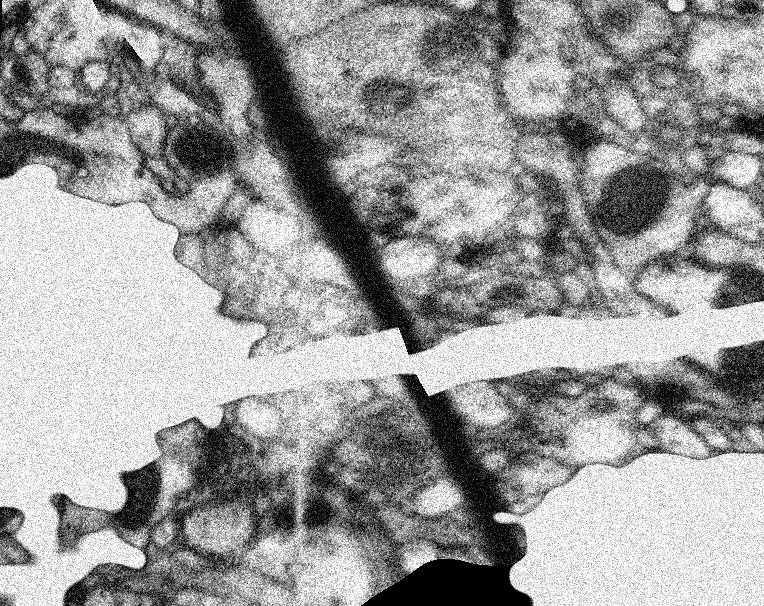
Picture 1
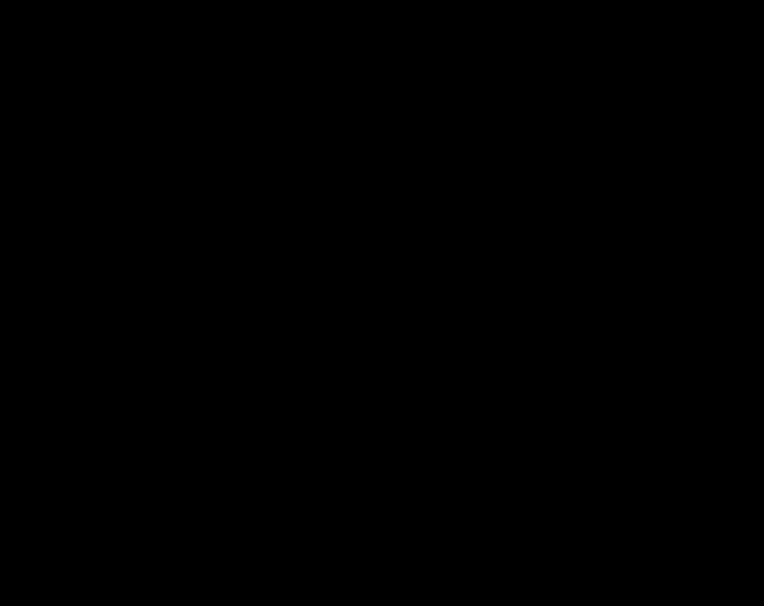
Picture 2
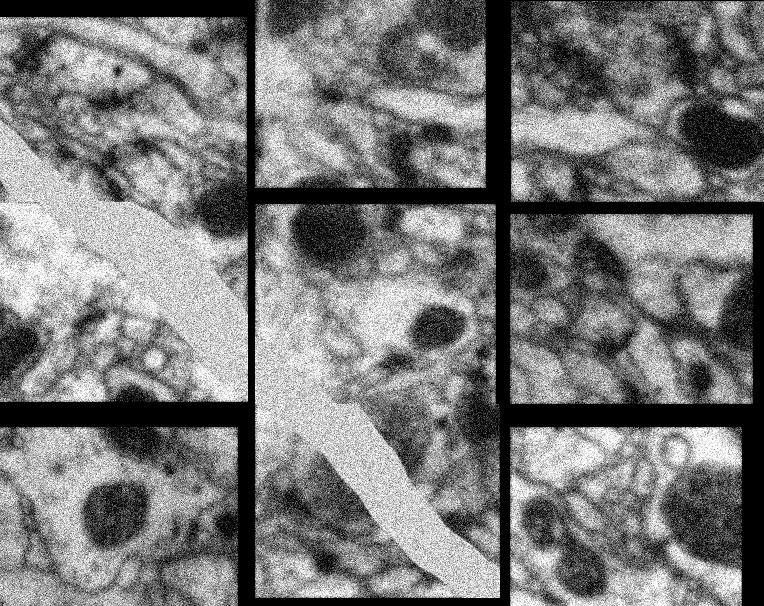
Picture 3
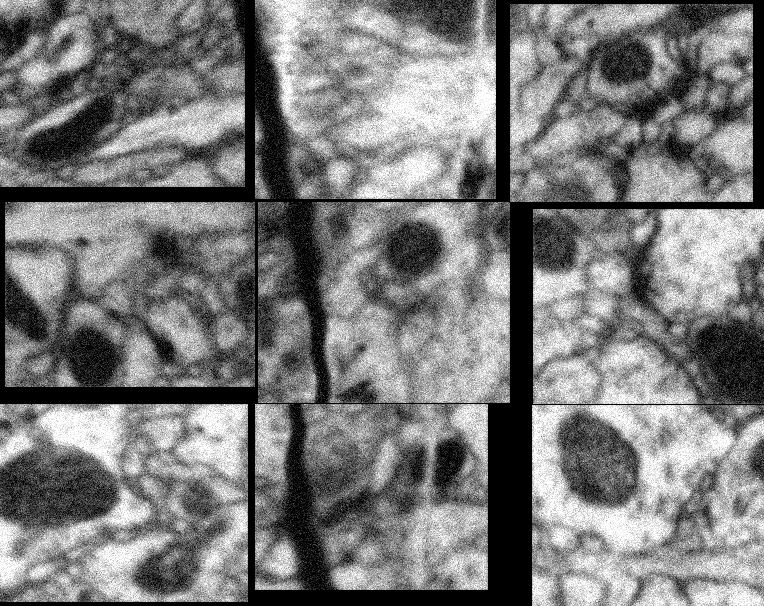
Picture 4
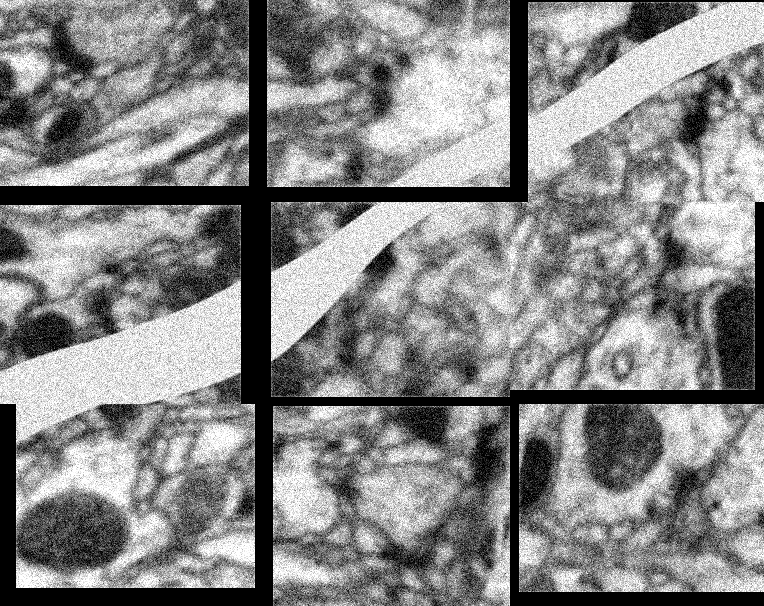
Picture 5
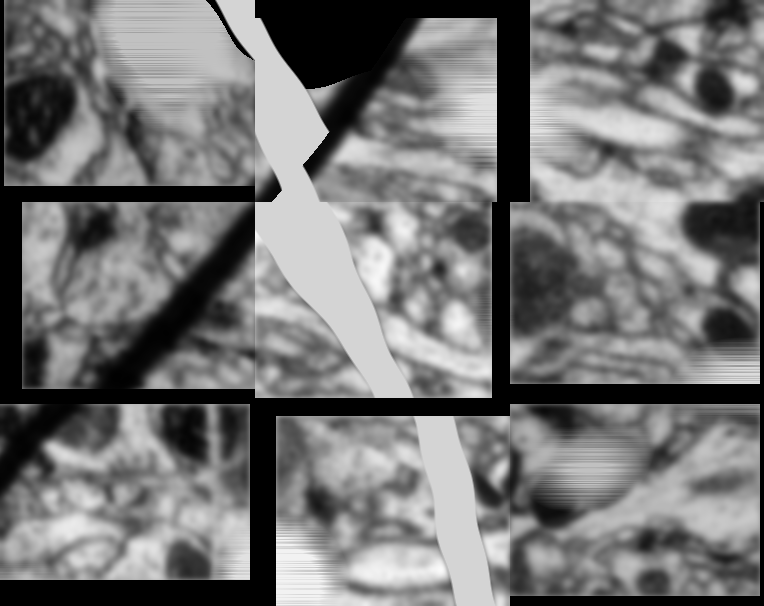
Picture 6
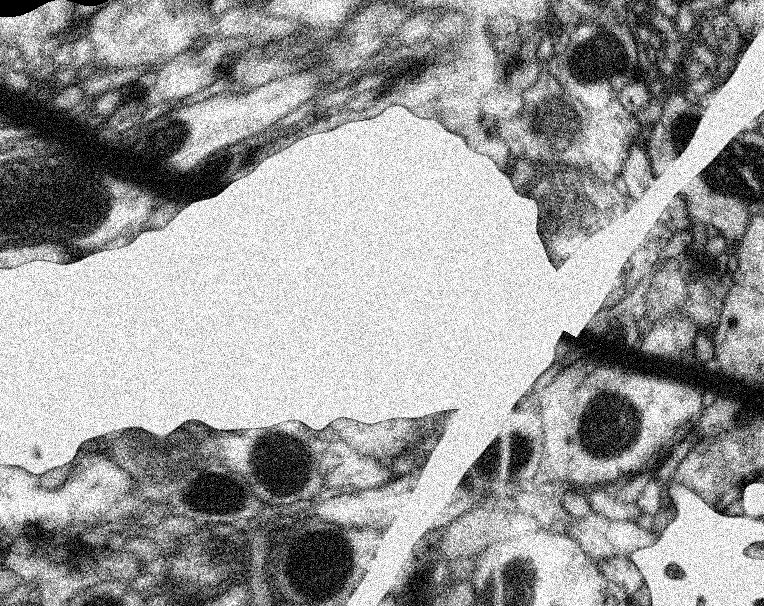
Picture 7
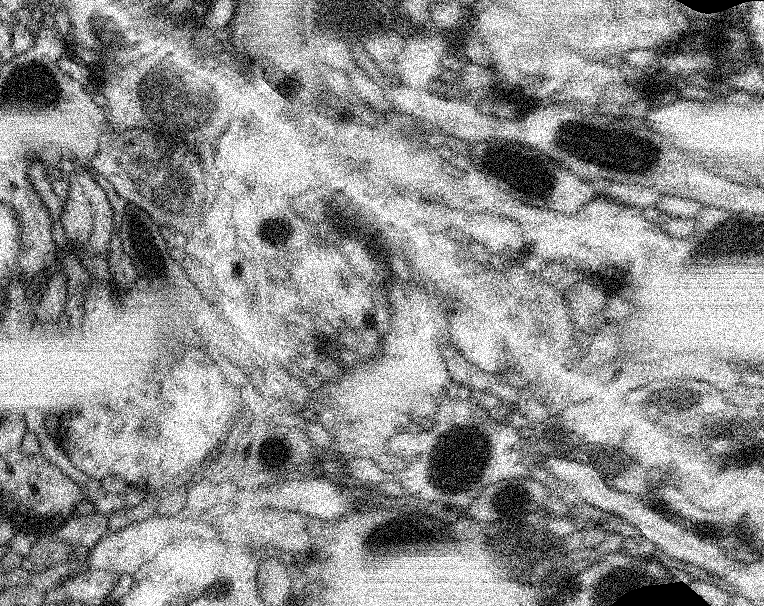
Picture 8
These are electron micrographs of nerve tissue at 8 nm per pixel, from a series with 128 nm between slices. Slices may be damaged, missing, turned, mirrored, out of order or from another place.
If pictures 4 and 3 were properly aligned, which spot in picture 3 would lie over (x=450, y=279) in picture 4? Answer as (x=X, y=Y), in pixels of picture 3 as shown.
(x=293, y=267)

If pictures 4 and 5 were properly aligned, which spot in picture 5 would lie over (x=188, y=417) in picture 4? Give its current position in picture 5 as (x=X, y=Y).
(x=203, y=435)

